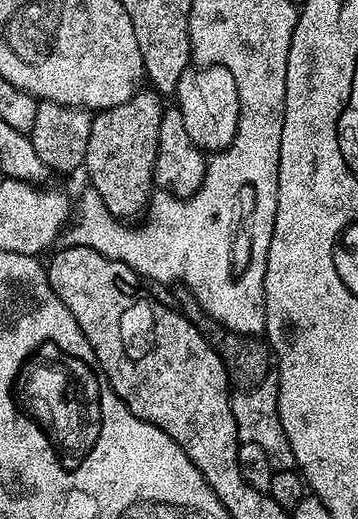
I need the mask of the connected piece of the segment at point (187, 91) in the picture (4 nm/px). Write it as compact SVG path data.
M219 65L188 68L174 90L176 107L184 119L185 130L202 151L216 153L231 145L239 121L239 91L233 74Z

